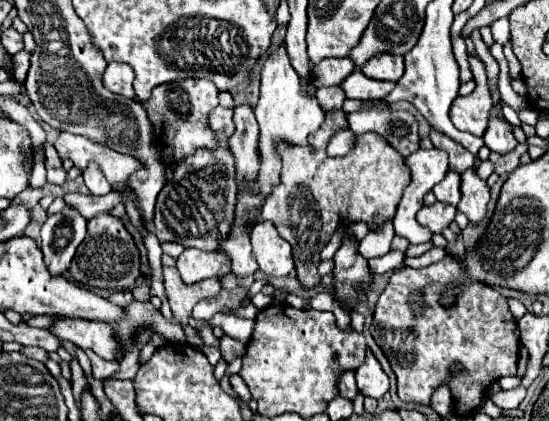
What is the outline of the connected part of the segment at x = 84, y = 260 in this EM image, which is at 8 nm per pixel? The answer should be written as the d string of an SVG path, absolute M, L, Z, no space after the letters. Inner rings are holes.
M100 213L98 217L90 219L88 235L80 243L68 271L74 281L86 287L102 287L102 289L112 289L112 291L132 289L136 285L136 279L140 277L140 257L122 221L110 213Z

